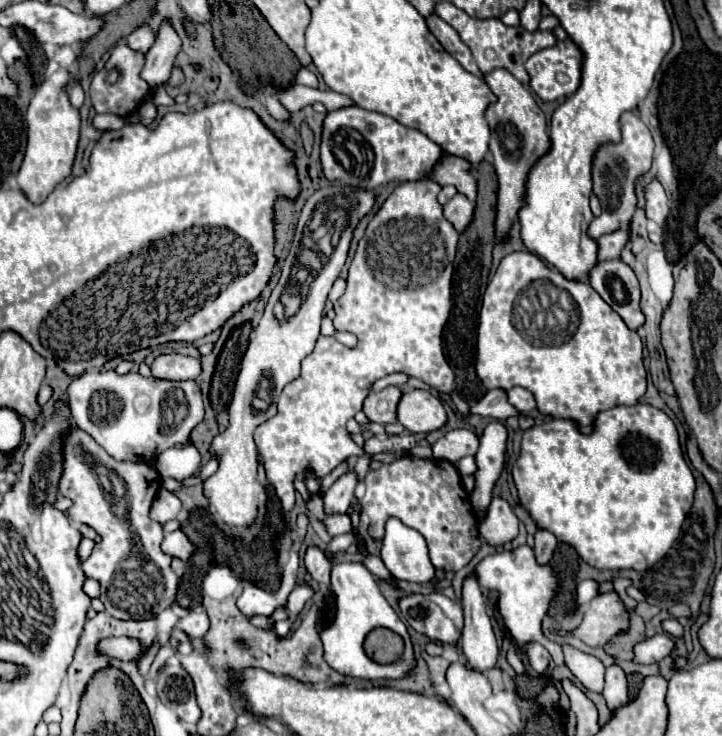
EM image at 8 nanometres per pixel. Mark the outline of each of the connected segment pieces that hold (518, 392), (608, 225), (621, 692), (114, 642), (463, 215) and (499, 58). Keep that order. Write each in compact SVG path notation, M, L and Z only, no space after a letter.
M521 386L511 388L511 390L507 392L507 400L509 400L509 404L511 404L519 414L527 414L527 412L531 412L531 410L535 408L535 398L533 398L533 394L531 394L529 390L521 388Z
M625 112L623 120L621 120L621 134L623 140L619 144L605 144L603 148L599 148L599 152L595 154L595 164L593 164L593 190L601 200L603 212L601 216L593 218L593 222L589 224L587 236L597 240L603 234L611 234L617 232L621 228L627 228L635 206L637 206L637 198L635 198L635 180L637 176L641 176L643 172L649 170L651 166L651 156L653 156L653 140L651 134L647 130L647 126L639 120L639 116L635 112Z
M613 662L607 668L603 698L607 700L609 710L615 710L615 708L627 704L627 700L629 700L629 696L627 696L627 678L625 678L623 668L617 666L617 662Z
M105 638L99 644L99 650L121 660L131 660L139 656L139 642L133 638Z
M457 192L445 206L443 206L443 214L447 220L451 220L451 224L457 230L463 230L469 222L471 222L471 212L473 212L475 204L463 196L461 192Z
M439 2L437 8L435 8L435 14L439 18L443 18L447 24L451 24L459 32L461 40L469 46L469 50L473 54L473 60L477 62L477 66L479 66L479 70L483 74L487 74L487 72L491 72L495 68L505 68L507 72L511 72L523 84L527 82L527 74L523 70L525 60L531 54L535 54L539 50L545 50L545 48L551 48L551 46L557 44L557 36L551 30L529 32L523 26L515 26L515 28L505 26L499 18L477 20L477 18L471 18L467 12L459 10L455 4L449 4L449 2Z

